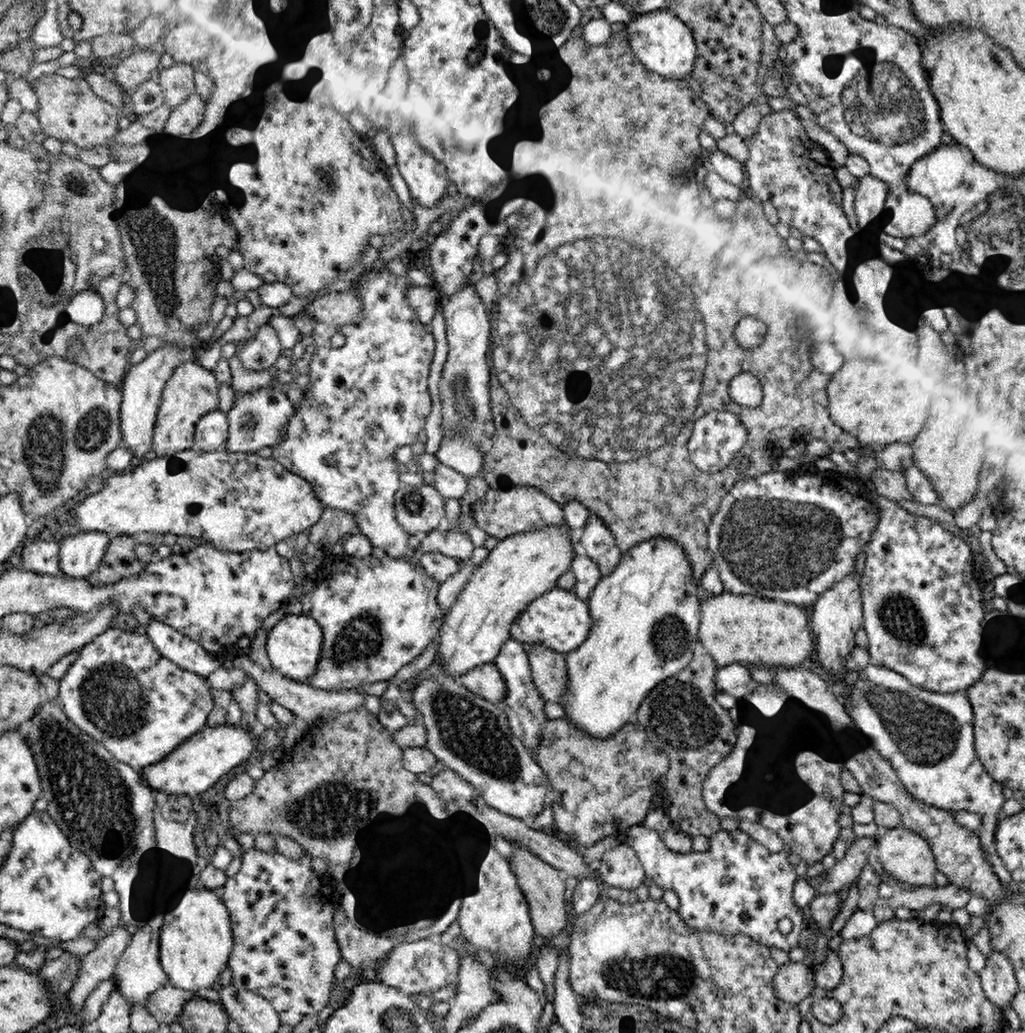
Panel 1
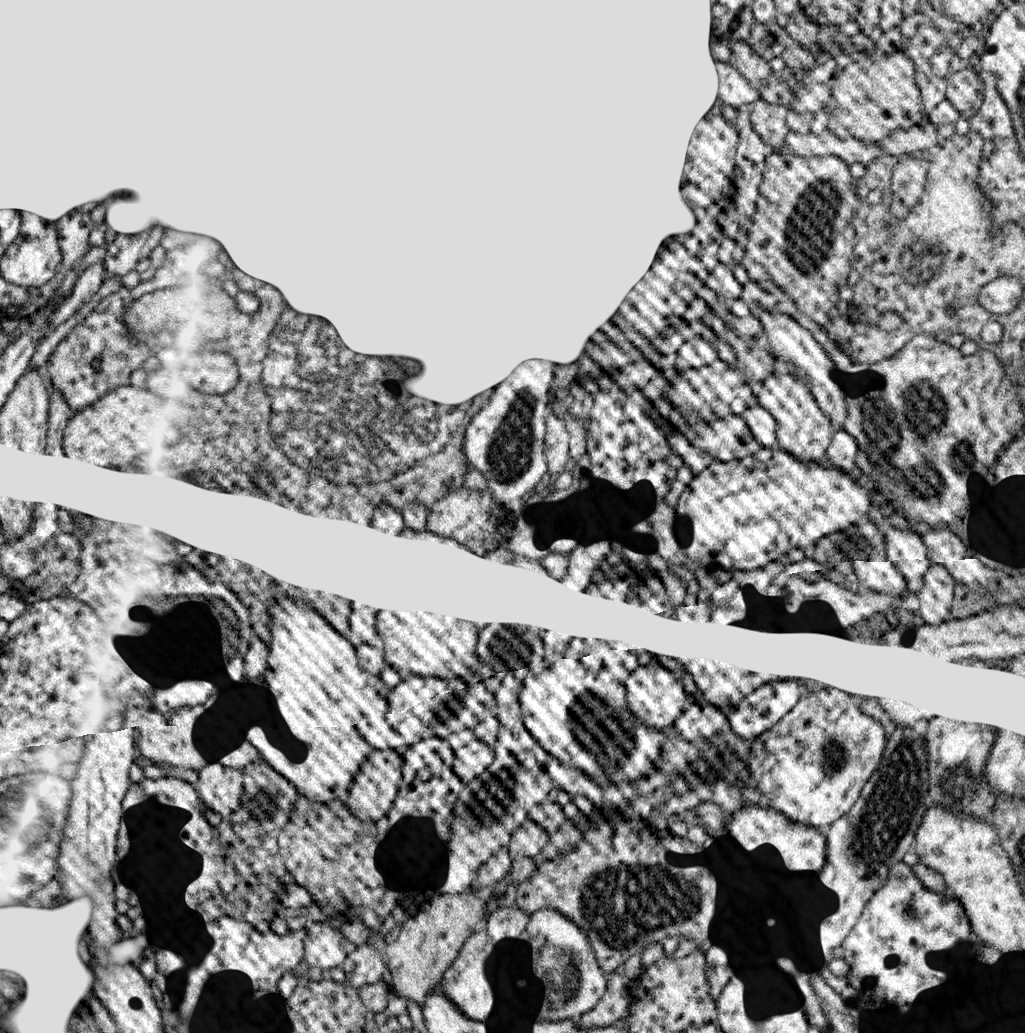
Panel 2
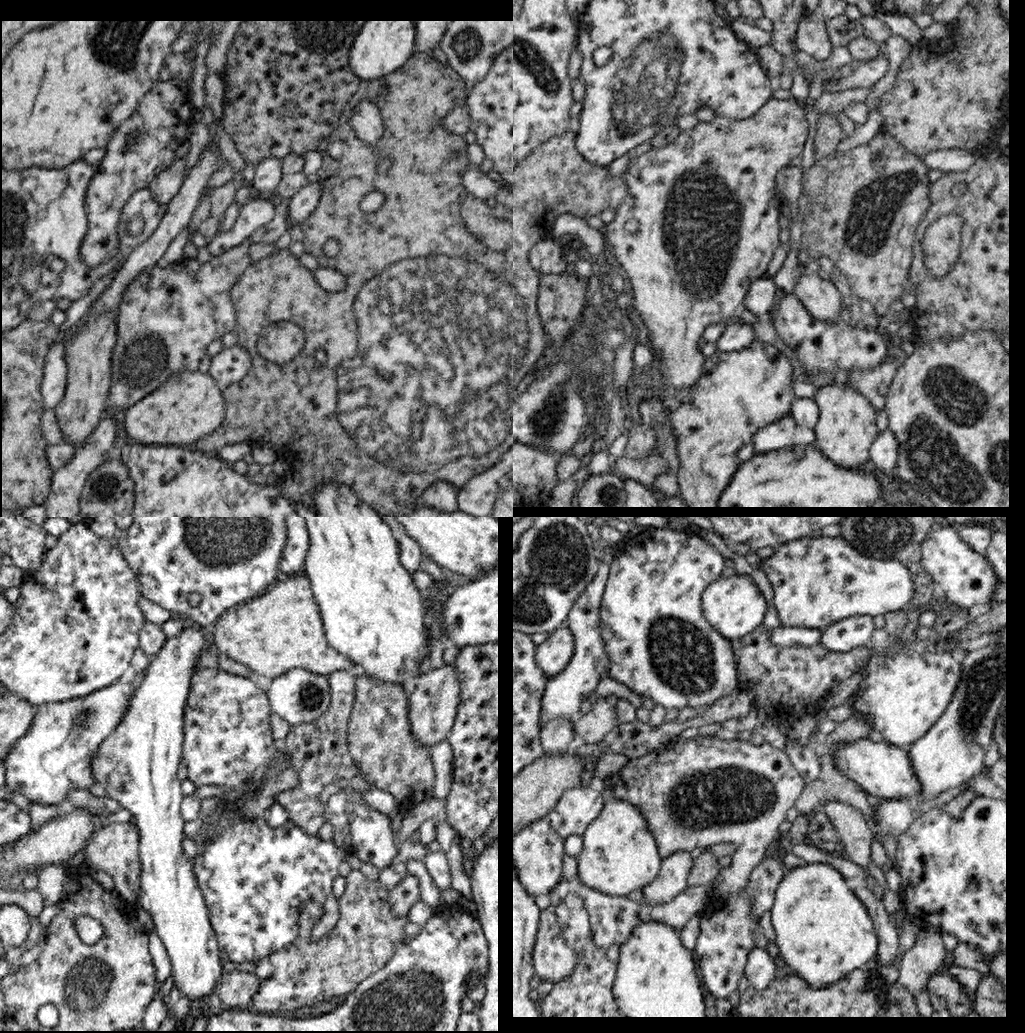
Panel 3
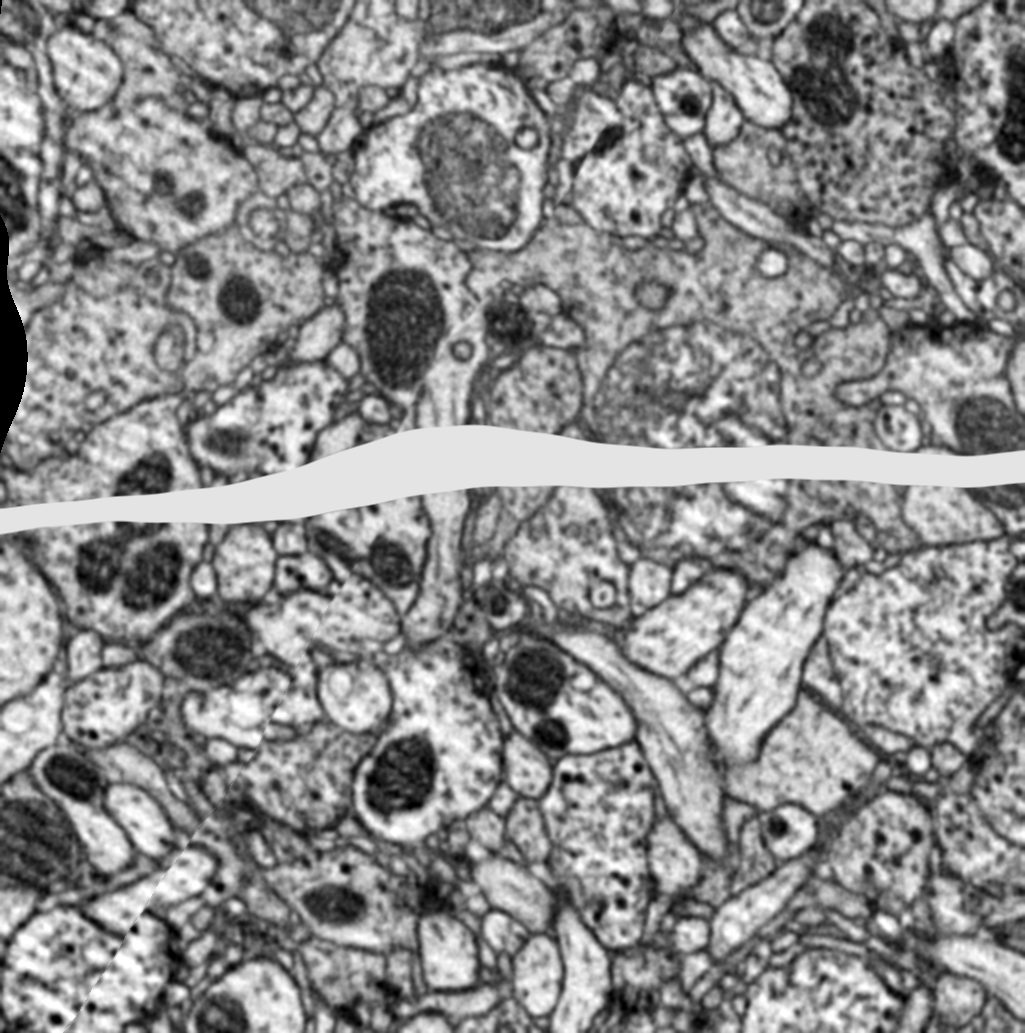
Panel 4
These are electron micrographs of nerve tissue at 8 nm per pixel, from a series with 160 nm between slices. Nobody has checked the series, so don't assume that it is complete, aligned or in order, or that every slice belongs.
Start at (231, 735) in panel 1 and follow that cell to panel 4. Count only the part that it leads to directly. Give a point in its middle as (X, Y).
(180, 873)

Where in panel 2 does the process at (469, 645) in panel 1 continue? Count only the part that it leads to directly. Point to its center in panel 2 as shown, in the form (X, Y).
(420, 639)

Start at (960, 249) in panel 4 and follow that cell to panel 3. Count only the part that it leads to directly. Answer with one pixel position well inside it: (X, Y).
(165, 186)

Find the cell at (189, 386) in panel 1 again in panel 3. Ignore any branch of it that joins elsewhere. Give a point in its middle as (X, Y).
(846, 425)

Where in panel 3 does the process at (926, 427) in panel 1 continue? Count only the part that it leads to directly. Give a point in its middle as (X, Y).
(87, 354)

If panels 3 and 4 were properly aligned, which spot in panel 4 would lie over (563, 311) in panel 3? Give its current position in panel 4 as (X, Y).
(554, 380)

